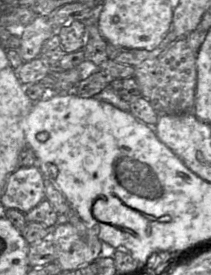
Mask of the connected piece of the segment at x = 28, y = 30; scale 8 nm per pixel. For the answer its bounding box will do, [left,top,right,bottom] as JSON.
[18,16,56,62]

